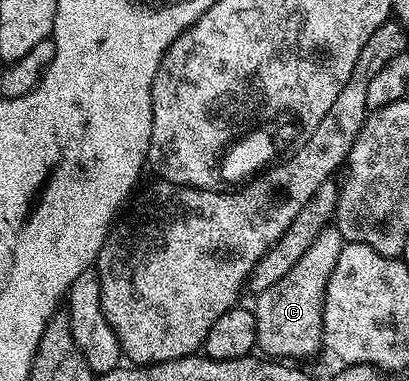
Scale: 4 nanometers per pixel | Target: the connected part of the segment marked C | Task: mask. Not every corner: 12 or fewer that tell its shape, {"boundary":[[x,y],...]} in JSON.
{"boundary":[[337,226],[257,292],[258,347],[302,361],[324,347]]}

